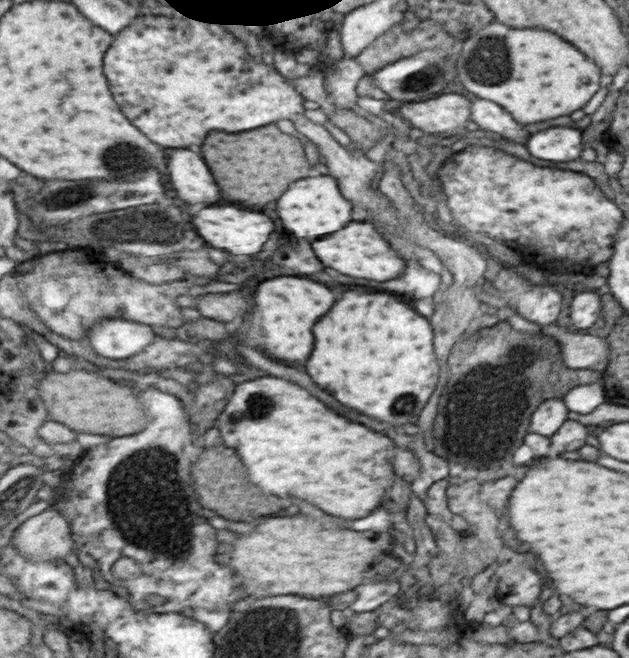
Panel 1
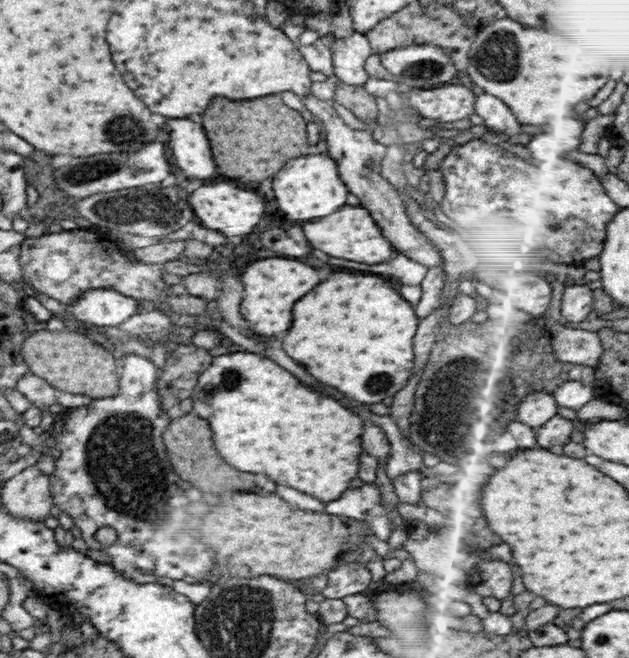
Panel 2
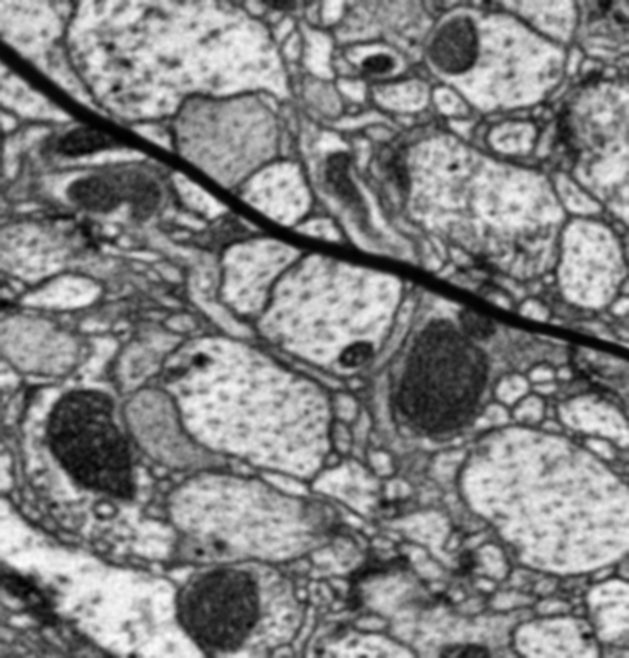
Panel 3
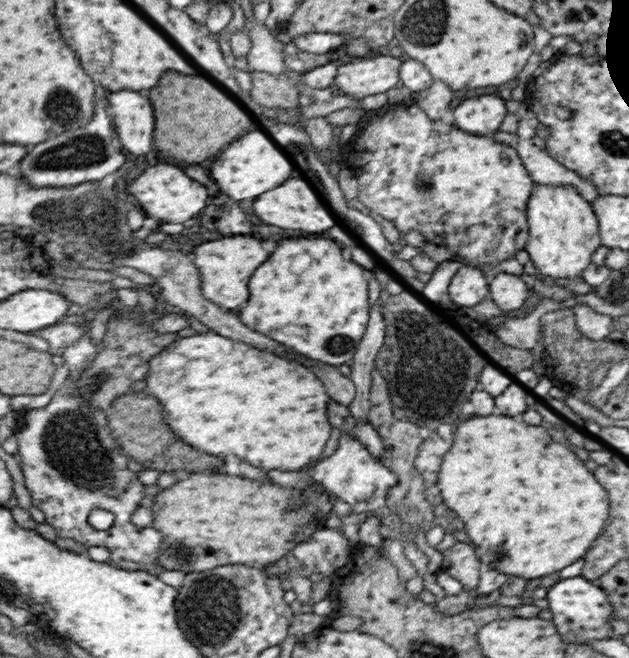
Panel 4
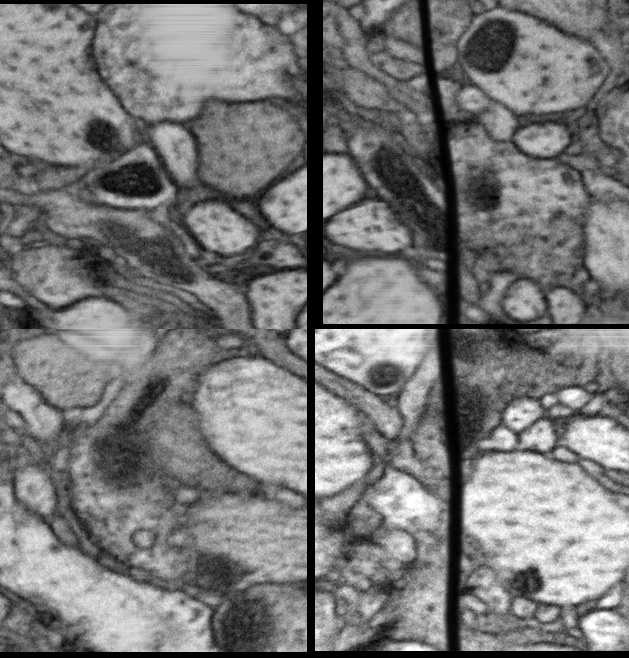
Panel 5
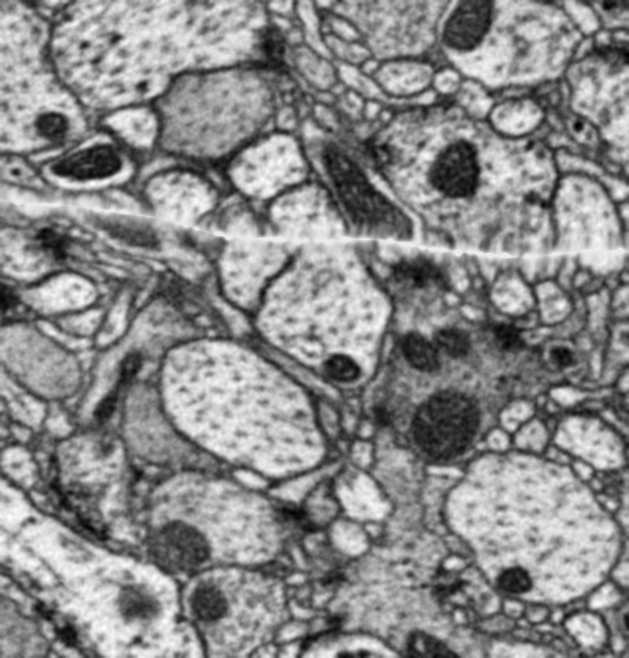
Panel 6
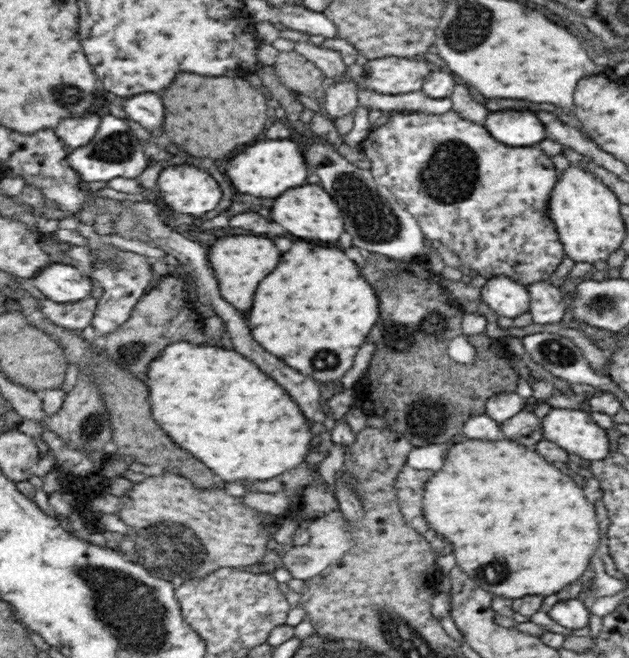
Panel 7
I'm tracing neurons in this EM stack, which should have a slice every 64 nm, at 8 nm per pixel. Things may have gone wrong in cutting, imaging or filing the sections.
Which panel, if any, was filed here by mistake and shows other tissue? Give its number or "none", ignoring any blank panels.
none

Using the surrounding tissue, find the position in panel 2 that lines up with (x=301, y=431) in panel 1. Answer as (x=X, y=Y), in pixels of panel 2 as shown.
(x=274, y=405)

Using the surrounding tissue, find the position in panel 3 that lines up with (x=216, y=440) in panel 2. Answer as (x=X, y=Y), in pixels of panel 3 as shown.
(x=187, y=417)

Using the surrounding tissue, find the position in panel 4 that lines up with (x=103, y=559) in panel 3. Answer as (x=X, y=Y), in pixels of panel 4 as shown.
(x=101, y=566)

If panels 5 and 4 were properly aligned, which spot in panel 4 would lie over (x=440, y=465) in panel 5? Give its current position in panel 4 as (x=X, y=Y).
(x=388, y=434)

